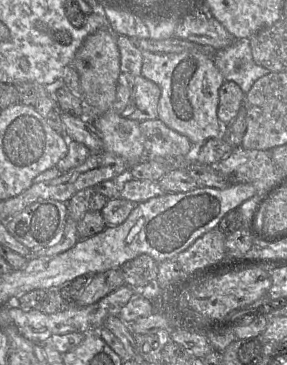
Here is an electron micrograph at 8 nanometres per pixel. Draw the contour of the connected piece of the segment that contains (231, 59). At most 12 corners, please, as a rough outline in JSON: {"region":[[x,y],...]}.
{"region":[[249,38],[216,50],[225,81],[245,95],[270,72],[254,62]]}

